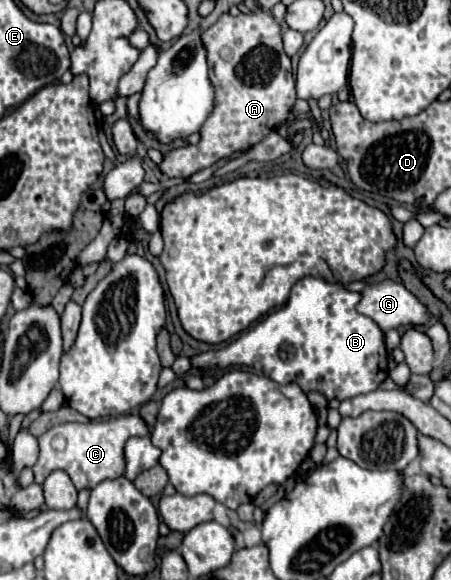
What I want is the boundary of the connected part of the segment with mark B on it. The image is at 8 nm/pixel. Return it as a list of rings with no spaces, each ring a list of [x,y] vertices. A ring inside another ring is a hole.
[[[302,278],[294,284],[284,308],[268,314],[254,328],[238,336],[220,350],[202,352],[190,358],[194,370],[248,366],[262,370],[278,384],[296,384],[304,394],[320,392],[326,400],[354,398],[376,390],[388,376],[388,354],[384,334],[376,322],[356,312],[360,294],[348,292],[342,284],[330,284],[320,278]]]

